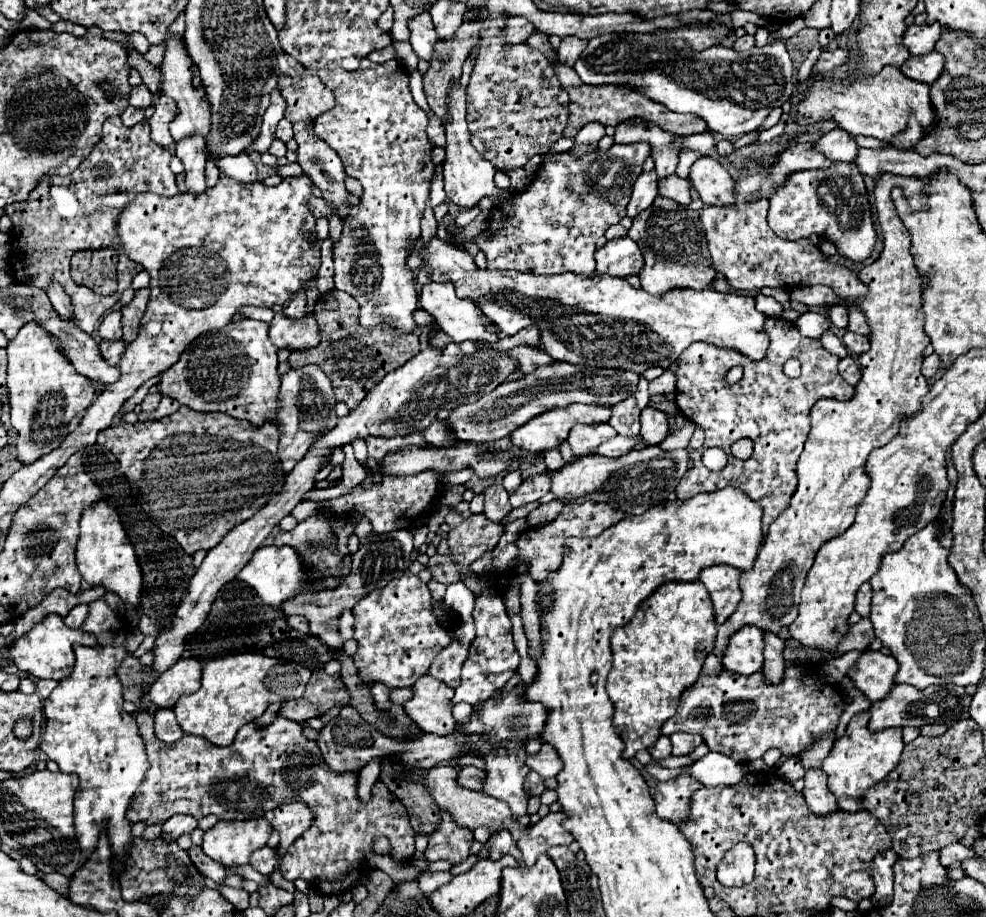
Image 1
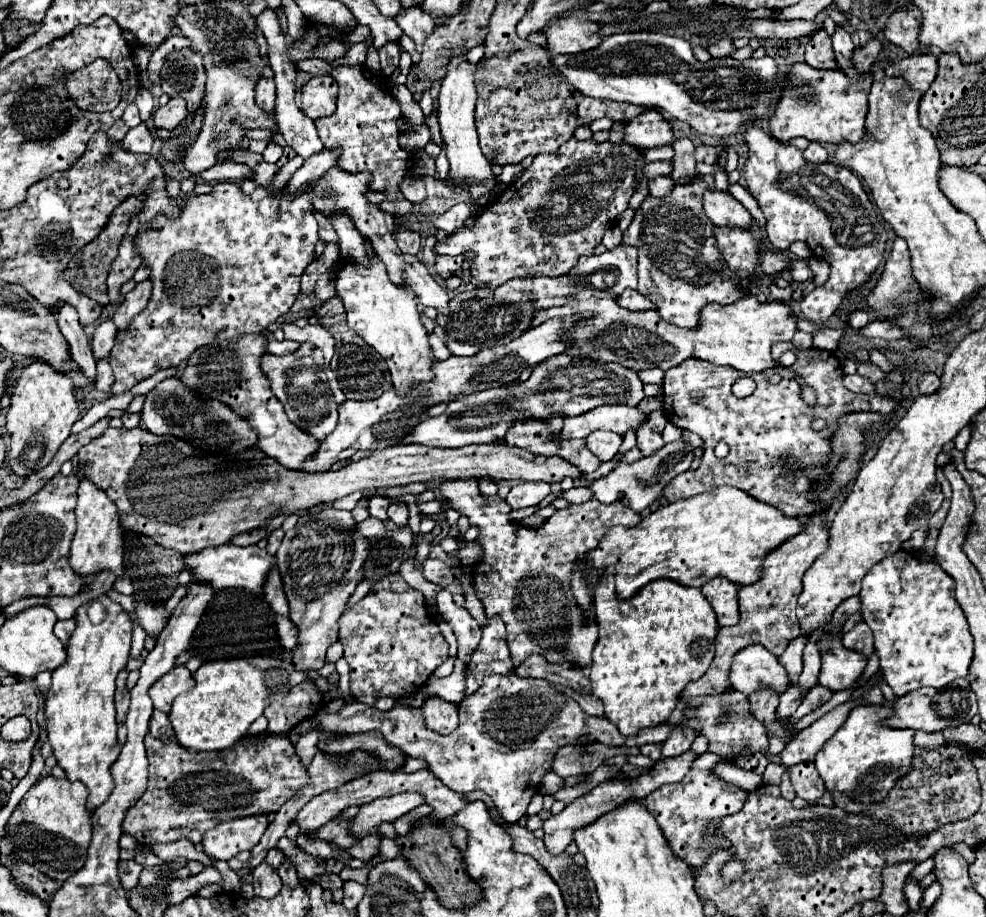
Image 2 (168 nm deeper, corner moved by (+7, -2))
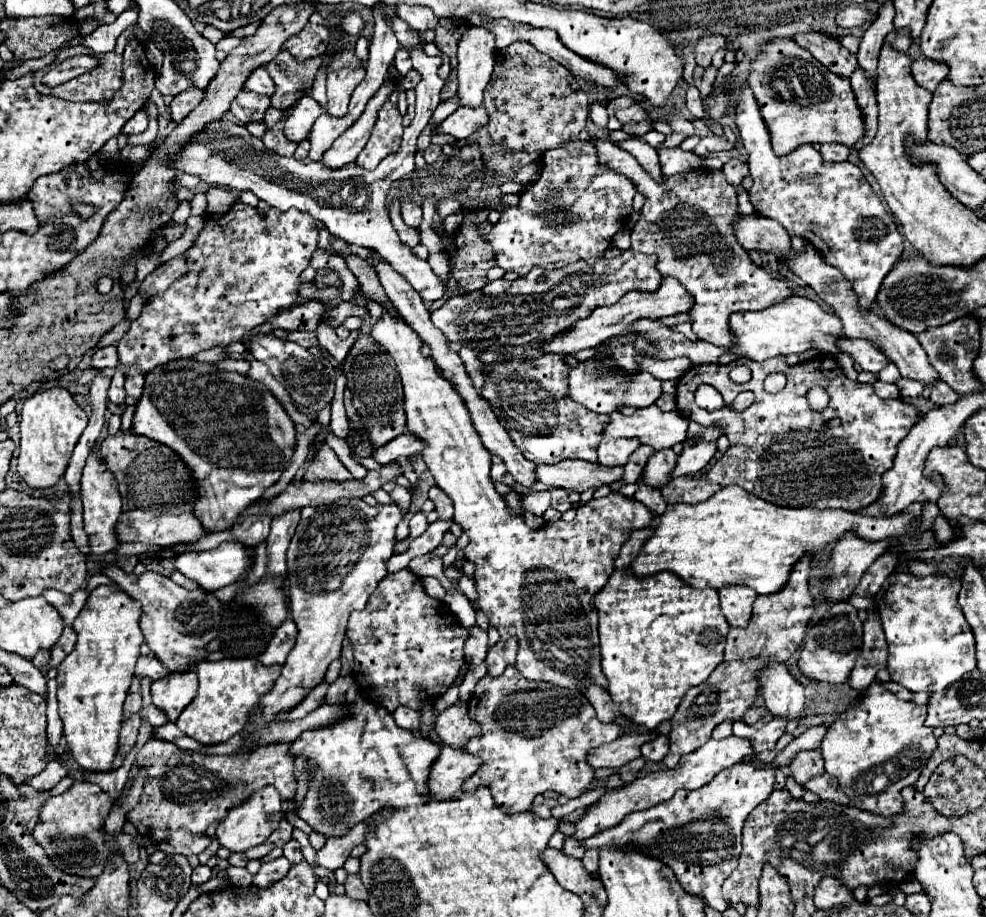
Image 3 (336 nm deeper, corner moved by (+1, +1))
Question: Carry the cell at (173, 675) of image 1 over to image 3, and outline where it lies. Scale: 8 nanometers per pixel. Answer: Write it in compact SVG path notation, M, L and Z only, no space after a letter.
M193 669L185 673L171 673L151 683L153 705L163 709L173 723L177 721L179 713L193 701L195 695L197 695L197 673Z

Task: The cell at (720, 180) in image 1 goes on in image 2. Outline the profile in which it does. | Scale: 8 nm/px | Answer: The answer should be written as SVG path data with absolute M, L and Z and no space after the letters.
M705 192L705 214L715 226L725 226L725 228L751 228L753 218L751 214L743 208L741 202L737 202L731 194L725 192Z

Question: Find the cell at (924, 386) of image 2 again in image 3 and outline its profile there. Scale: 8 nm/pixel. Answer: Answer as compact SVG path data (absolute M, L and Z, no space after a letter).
M937 381L931 387L931 395L929 395L931 403L935 405L947 405L951 401L957 401L957 393L945 383L945 381Z

